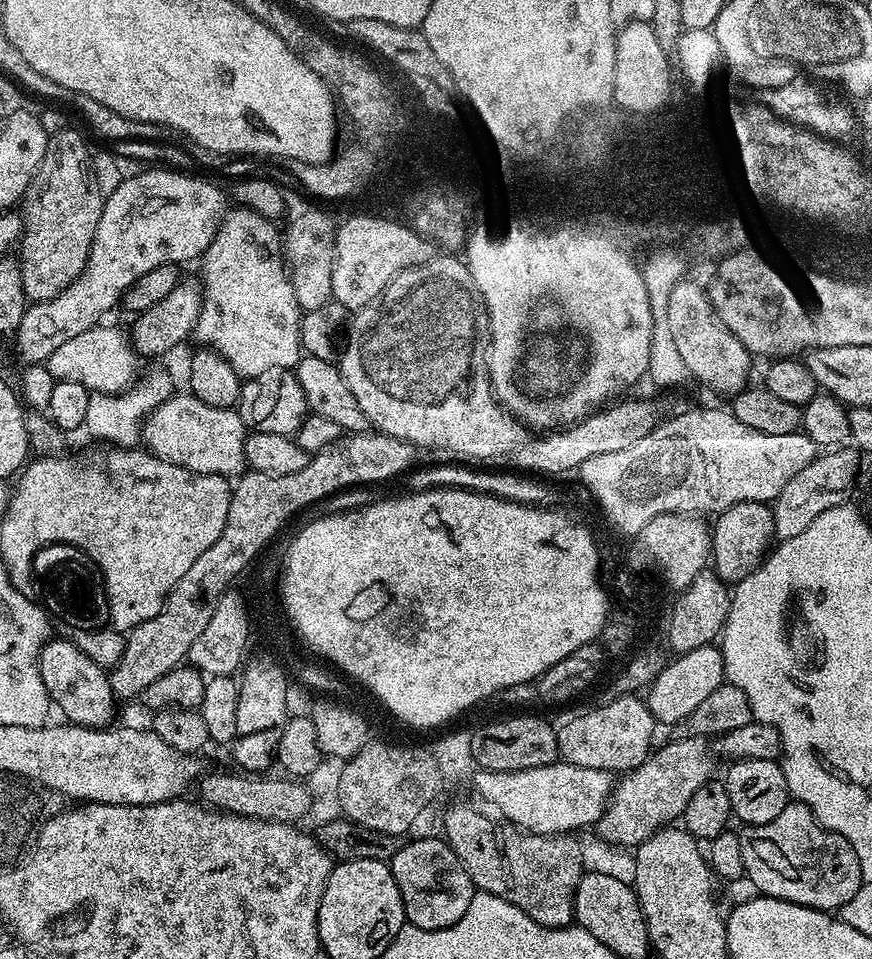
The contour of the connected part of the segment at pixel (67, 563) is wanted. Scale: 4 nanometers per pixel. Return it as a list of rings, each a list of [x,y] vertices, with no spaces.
[[[47,544],[45,548],[38,550],[38,554],[34,554],[31,578],[32,588],[39,603],[55,623],[57,620],[58,623],[65,624],[69,630],[87,632],[94,632],[109,623],[108,595],[104,589],[104,580],[100,577],[95,562],[81,548],[75,548],[72,544]]]

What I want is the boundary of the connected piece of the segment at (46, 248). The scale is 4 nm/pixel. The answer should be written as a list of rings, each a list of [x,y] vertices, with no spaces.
[[[63,128],[58,134],[48,137],[42,166],[34,174],[30,186],[24,191],[22,201],[22,235],[18,241],[18,263],[21,272],[22,290],[32,302],[49,300],[64,292],[82,274],[88,265],[90,246],[98,230],[98,218],[102,218],[104,197],[100,196],[95,174],[92,172],[93,153],[88,153],[84,140],[74,130]]]

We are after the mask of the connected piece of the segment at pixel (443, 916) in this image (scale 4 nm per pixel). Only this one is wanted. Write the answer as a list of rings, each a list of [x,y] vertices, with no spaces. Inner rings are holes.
[[[428,836],[425,840],[401,843],[390,861],[394,882],[402,894],[405,921],[422,930],[442,930],[454,926],[466,914],[472,901],[473,887],[470,874],[462,866],[458,854],[447,840]]]

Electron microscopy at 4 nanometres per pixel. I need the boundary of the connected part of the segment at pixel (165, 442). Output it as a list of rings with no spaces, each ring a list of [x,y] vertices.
[[[192,393],[171,395],[144,419],[140,429],[143,445],[163,460],[194,473],[236,478],[245,471],[244,420],[235,407],[208,406]]]

